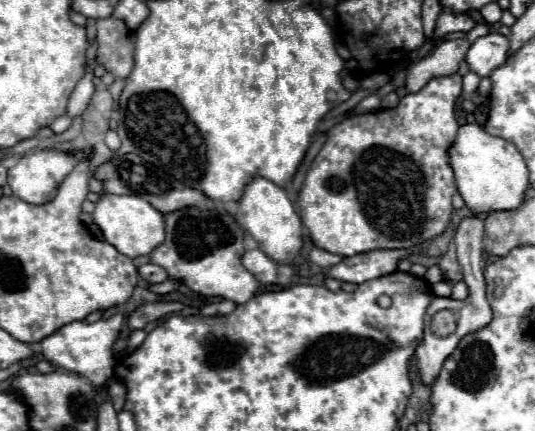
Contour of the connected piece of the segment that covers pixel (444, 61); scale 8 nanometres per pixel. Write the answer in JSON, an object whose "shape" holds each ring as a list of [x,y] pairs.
{"shape":[[[486,22],[476,24],[474,30],[466,38],[448,38],[442,44],[438,44],[430,56],[414,62],[406,74],[408,92],[418,92],[436,76],[448,76],[448,74],[458,72],[458,66],[464,60],[470,44],[478,36],[484,36],[488,30],[490,28]]]}

